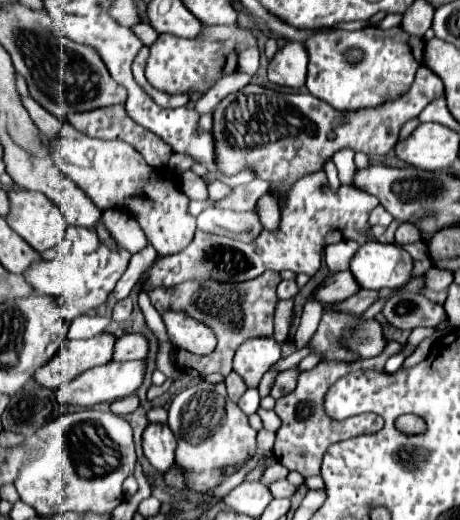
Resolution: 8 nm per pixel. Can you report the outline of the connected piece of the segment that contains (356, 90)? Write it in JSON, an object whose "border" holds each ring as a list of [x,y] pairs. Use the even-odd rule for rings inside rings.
{"border":[[[369,26],[357,32],[347,30],[317,32],[307,38],[309,50],[307,90],[337,110],[359,110],[379,106],[407,92],[407,86],[411,86],[415,72],[423,62],[423,48],[425,40],[421,36],[407,34],[401,26],[389,30]],[[351,48],[359,48],[363,52],[363,58],[355,64],[345,60],[345,52],[349,52]]]}

